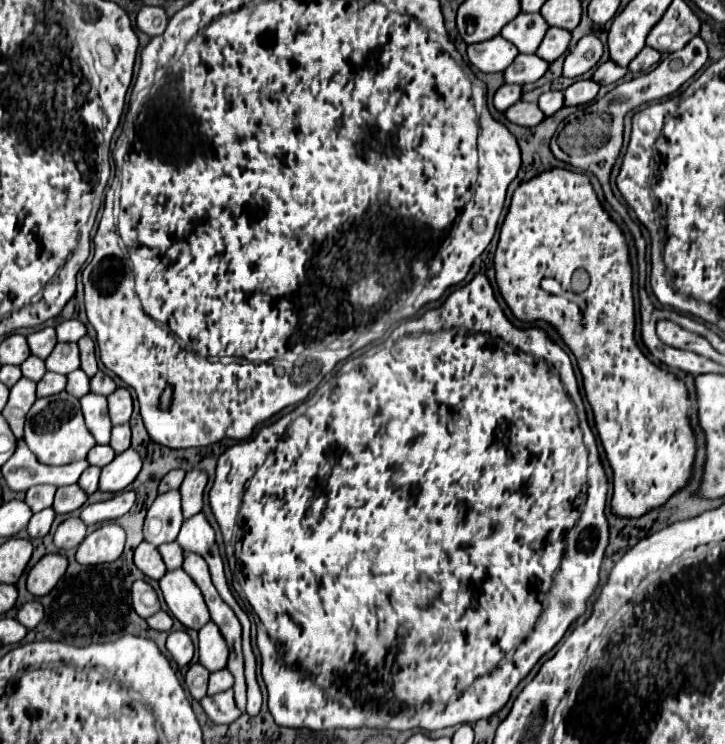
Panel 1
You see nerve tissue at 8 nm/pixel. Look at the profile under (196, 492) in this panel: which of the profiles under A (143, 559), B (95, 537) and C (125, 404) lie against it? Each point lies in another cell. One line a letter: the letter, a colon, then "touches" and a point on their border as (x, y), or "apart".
A: apart
B: apart
C: apart

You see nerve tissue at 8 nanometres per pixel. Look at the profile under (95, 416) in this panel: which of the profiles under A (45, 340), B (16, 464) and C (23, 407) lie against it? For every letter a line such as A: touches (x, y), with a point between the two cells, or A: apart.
A: apart
B: apart
C: apart

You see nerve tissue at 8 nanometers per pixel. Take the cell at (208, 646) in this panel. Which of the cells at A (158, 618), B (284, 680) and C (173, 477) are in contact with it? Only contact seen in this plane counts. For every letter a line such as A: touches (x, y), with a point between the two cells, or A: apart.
A: apart
B: apart
C: apart

